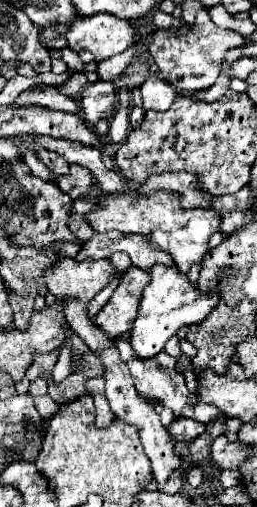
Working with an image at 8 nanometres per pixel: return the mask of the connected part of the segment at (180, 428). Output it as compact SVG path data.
M177 418L175 422L171 422L167 426L167 430L175 442L191 442L205 432L205 424L193 420L193 418Z

